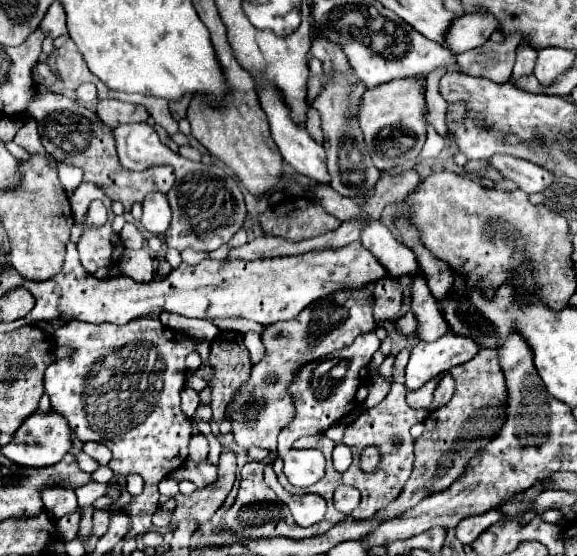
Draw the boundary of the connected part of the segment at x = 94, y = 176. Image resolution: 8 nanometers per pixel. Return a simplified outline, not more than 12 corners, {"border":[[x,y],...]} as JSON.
{"border":[[67,96],[29,104],[45,150],[125,212],[173,168],[125,170],[111,128]]}

